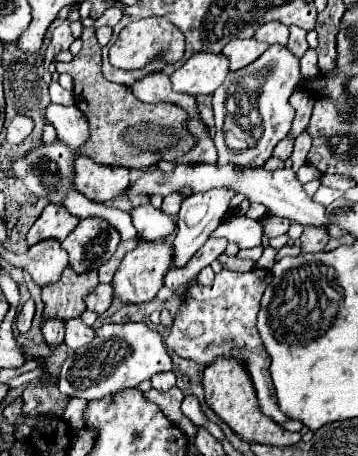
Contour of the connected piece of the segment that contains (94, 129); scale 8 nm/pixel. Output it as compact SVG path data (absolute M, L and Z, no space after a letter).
M84 28L82 50L66 64L56 64L56 70L70 74L74 80L74 104L86 114L90 124L90 144L80 148L80 154L90 156L102 166L122 166L144 170L158 162L178 160L196 146L196 136L188 132L188 114L176 104L140 104L132 90L122 84L108 82L102 72L102 46L94 36L94 28Z

